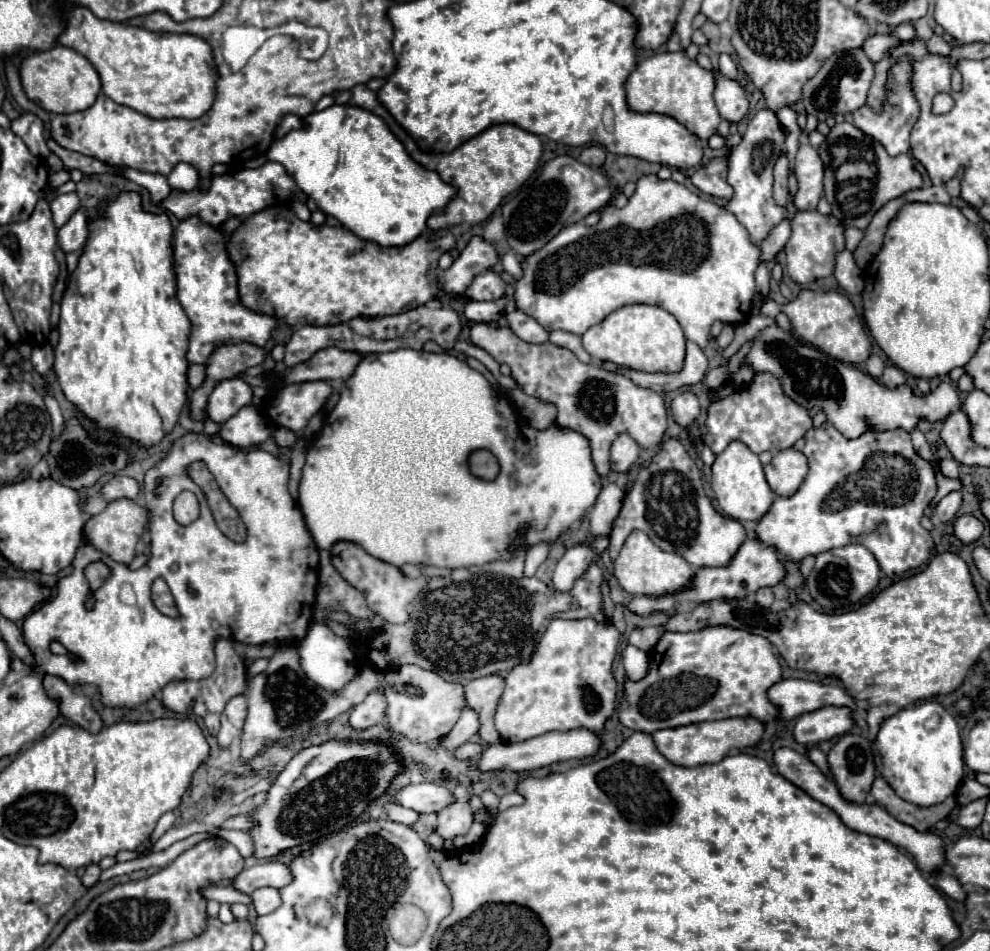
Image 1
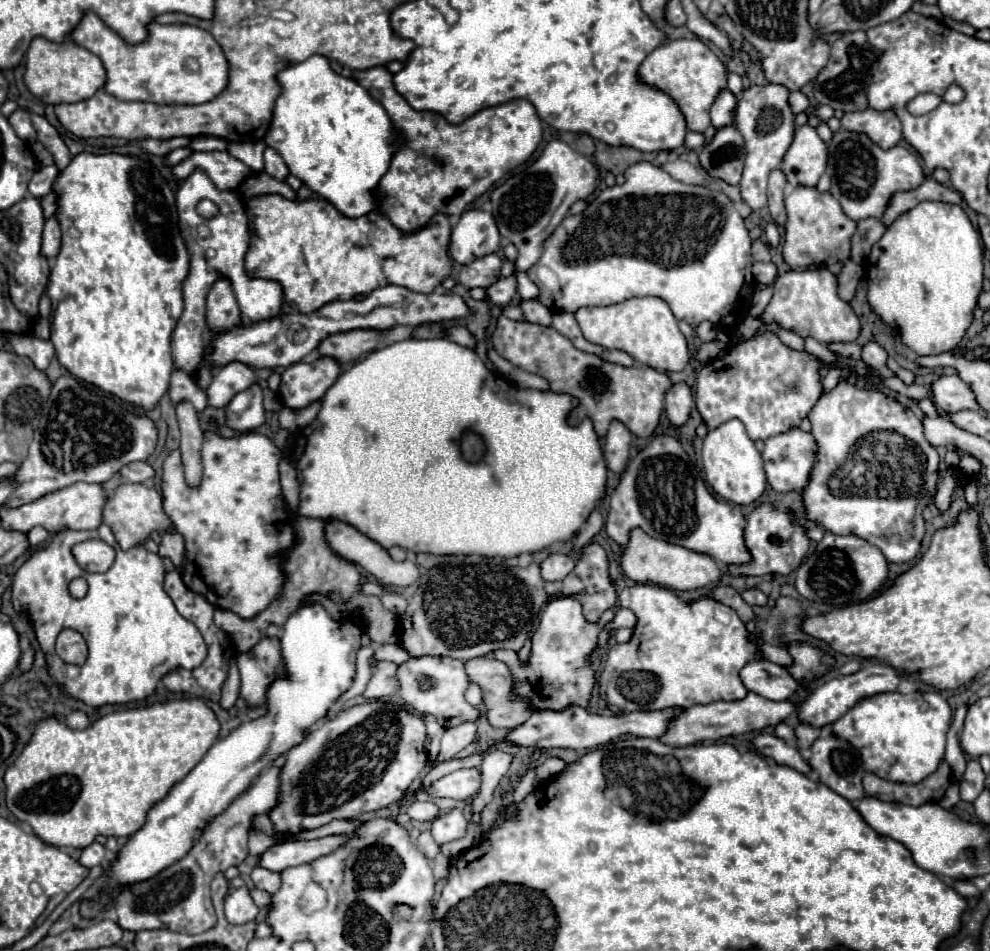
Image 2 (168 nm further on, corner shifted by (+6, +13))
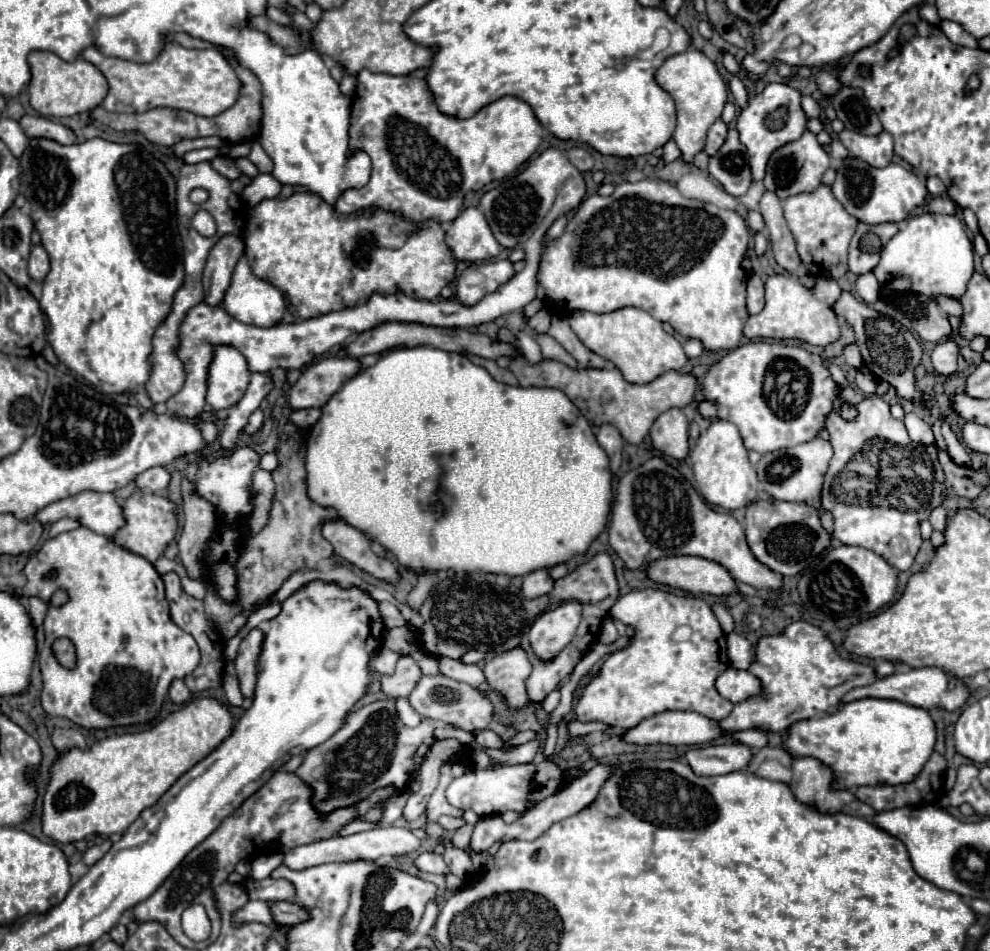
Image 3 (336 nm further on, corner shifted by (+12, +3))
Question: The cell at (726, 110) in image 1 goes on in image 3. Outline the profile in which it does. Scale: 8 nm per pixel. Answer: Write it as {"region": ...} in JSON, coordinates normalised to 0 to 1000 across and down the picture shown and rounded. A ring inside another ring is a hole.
{"region":[[[724,126],[718,135],[716,135],[716,141],[714,141],[714,154],[712,154],[712,160],[716,164],[722,164],[726,160],[726,156],[730,154],[734,145],[734,132],[730,126]]]}

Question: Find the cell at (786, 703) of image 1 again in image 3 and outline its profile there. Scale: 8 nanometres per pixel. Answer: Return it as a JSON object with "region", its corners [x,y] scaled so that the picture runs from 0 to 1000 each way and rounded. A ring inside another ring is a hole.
{"region":[[[734,702],[730,709],[724,711],[722,723],[732,736],[742,740],[748,738],[751,734],[759,734],[767,730],[767,715],[755,705]]]}

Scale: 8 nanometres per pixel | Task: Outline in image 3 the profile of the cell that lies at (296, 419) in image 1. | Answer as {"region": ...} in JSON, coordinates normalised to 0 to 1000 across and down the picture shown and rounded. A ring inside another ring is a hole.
{"region":[[[328,376],[312,385],[292,410],[294,429],[324,429],[346,402],[365,389],[361,376]]]}

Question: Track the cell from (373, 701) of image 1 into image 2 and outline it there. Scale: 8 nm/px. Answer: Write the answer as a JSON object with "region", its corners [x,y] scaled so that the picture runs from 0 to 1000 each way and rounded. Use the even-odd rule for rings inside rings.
{"region":[[[383,696],[379,709],[375,711],[367,734],[371,736],[385,736],[391,732],[397,732],[401,728],[401,715],[397,715],[397,707],[401,705],[401,698],[397,696]]]}

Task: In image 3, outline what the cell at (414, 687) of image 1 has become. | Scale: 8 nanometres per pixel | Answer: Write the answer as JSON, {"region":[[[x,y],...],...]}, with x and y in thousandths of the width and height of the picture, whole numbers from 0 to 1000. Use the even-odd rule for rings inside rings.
{"region":[[[447,709],[427,711],[423,721],[415,728],[413,738],[425,753],[435,755],[435,757],[445,757],[454,763],[462,763],[472,770],[490,768],[498,755],[498,738],[488,728],[484,728],[482,723],[478,723],[474,719],[452,713]]]}

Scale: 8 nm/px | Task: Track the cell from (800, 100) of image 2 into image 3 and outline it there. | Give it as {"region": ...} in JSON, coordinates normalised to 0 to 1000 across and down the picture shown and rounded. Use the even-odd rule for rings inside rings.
{"region":[[[811,101],[809,109],[811,109],[811,116],[813,116],[813,120],[817,124],[825,124],[829,120],[829,111],[827,111],[827,107],[821,101]]]}

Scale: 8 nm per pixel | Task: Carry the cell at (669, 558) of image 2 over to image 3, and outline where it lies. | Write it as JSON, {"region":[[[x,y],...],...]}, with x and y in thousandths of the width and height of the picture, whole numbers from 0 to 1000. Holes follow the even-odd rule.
{"region":[[[706,585],[666,587],[652,599],[662,612],[700,625],[736,627],[744,623],[744,612],[734,597]]]}

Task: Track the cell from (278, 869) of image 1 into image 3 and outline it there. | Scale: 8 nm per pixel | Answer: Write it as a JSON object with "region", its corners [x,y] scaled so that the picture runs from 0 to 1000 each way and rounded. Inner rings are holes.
{"region":[[[387,869],[387,871],[373,873],[373,875],[363,875],[363,877],[355,877],[355,879],[338,879],[338,881],[314,885],[308,890],[300,890],[300,892],[288,896],[286,909],[296,915],[306,915],[306,913],[322,911],[322,909],[330,909],[330,906],[359,906],[359,904],[381,904],[385,900],[411,900],[411,898],[423,894],[423,890],[425,890],[425,883],[413,871]]]}

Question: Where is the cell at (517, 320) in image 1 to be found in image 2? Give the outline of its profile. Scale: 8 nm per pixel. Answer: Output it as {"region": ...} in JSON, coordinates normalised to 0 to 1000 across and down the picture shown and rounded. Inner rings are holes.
{"region":[[[526,315],[526,318],[522,318],[522,322],[528,326],[532,339],[546,341],[546,343],[557,343],[559,328],[555,324],[551,324],[546,318],[542,318],[542,315]]]}

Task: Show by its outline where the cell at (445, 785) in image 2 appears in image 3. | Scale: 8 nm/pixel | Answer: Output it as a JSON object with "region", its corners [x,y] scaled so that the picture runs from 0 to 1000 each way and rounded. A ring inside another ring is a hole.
{"region":[[[548,799],[544,803],[518,803],[518,805],[504,805],[498,810],[474,810],[466,818],[460,818],[449,837],[452,841],[466,850],[466,852],[478,852],[482,858],[494,858],[494,856],[508,856],[512,852],[518,852],[522,856],[530,856],[540,845],[551,841],[555,835],[563,835],[571,829],[571,822],[577,822],[585,816],[589,816],[589,808],[577,808],[567,810],[559,799]]]}

